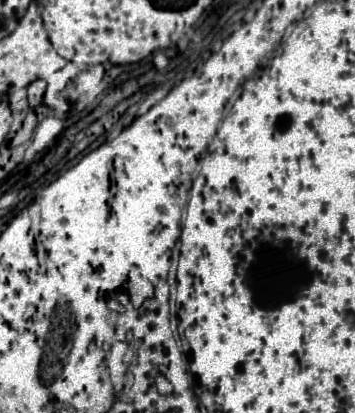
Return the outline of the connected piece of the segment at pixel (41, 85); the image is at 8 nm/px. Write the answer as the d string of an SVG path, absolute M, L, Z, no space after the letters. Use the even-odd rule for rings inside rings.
M37 79L34 82L32 82L27 87L27 100L29 105L31 107L36 107L40 105L42 103L45 91L46 91L46 81L44 81L44 79Z

